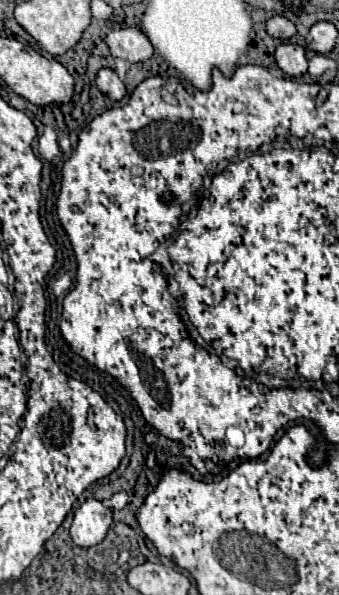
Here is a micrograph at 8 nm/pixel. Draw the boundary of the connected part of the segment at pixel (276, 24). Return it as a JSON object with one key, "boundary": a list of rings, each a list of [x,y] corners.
{"boundary":[[[273,16],[273,18],[269,18],[265,28],[267,28],[267,34],[269,34],[271,38],[277,38],[277,40],[289,40],[289,38],[293,38],[293,36],[297,34],[295,24],[293,24],[291,20],[283,18],[283,16]]]}

